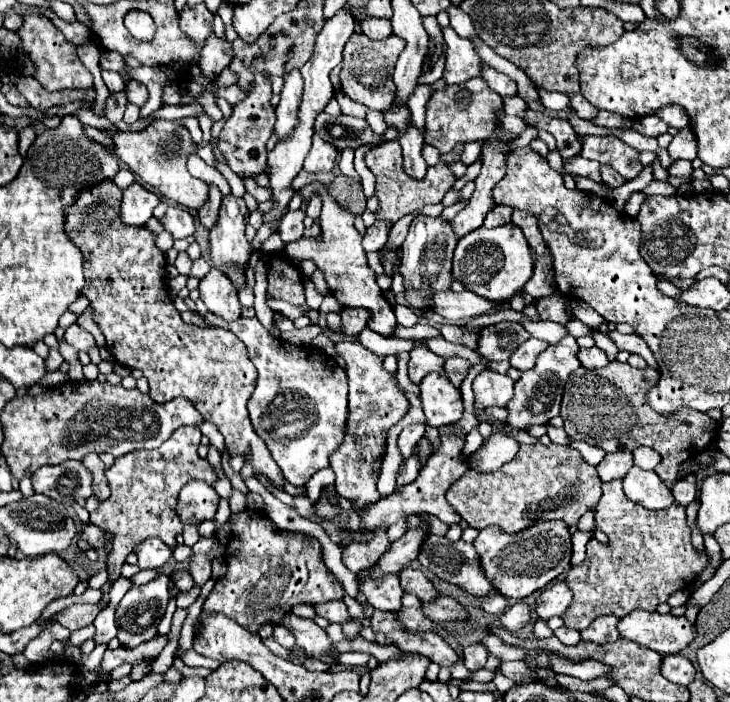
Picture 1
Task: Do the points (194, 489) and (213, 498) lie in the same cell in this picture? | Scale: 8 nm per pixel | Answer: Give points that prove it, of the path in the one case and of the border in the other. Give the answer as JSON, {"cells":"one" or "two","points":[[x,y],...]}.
{"cells":"one","points":[[204,492]]}

